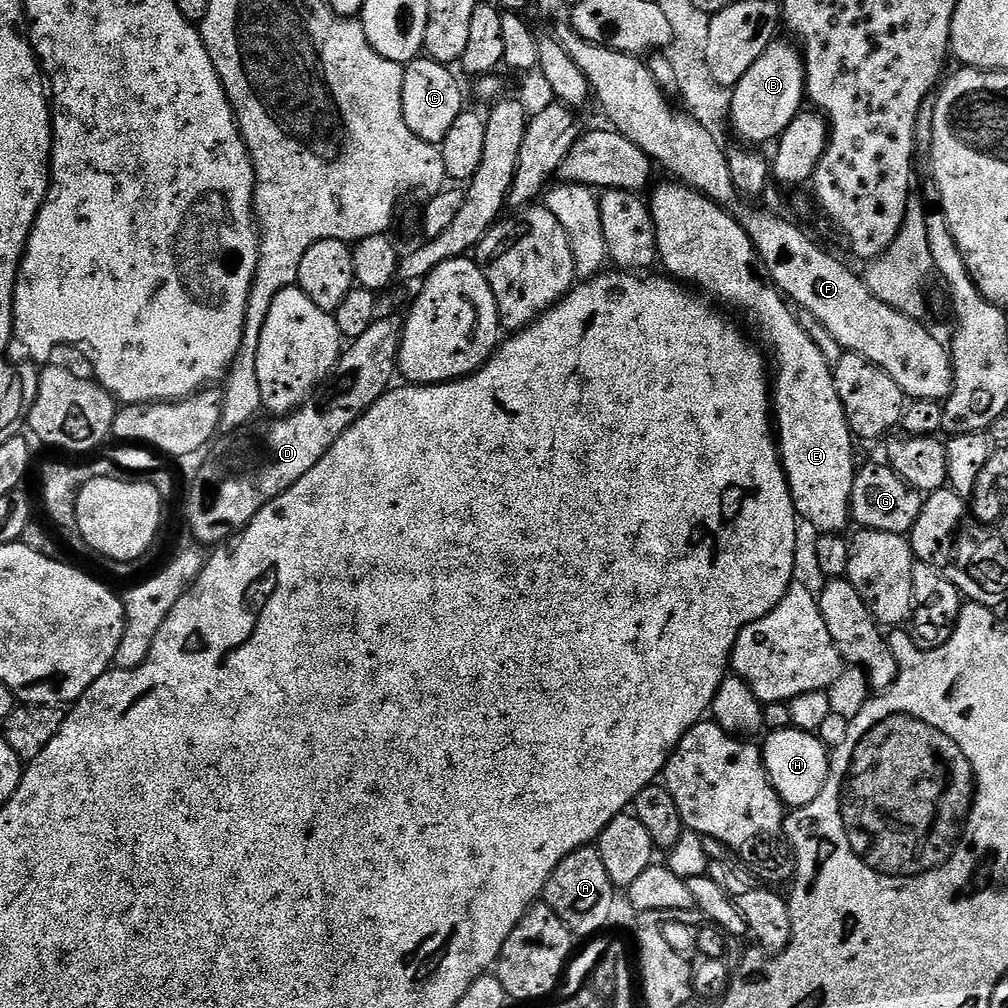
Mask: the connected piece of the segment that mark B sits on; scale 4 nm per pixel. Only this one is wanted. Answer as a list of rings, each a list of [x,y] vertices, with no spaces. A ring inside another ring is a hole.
[[[783,38],[773,40],[766,50],[762,50],[758,62],[754,62],[754,66],[750,66],[736,87],[731,89],[732,104],[728,110],[730,128],[732,126],[745,140],[741,140],[745,145],[775,141],[805,107],[804,58],[801,49],[792,44],[787,44]]]

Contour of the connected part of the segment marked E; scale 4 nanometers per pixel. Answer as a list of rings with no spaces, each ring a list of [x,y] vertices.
[[[668,183],[672,184],[660,184],[656,189],[651,189],[653,192],[650,211],[652,226],[656,231],[656,255],[659,263],[664,263],[664,268],[668,271],[665,273],[669,277],[685,285],[693,284],[688,285],[693,289],[701,288],[696,290],[713,301],[721,300],[732,308],[741,308],[744,311],[745,318],[760,335],[759,343],[766,352],[768,347],[767,355],[774,369],[774,379],[770,384],[770,404],[774,409],[774,435],[780,453],[780,465],[784,467],[788,479],[796,515],[803,523],[805,520],[810,527],[817,528],[817,533],[843,533],[844,527],[852,520],[852,491],[858,463],[856,464],[856,456],[852,453],[854,437],[846,422],[846,414],[842,410],[842,398],[838,398],[838,390],[834,386],[833,365],[830,360],[828,364],[823,350],[812,341],[811,334],[796,321],[797,313],[790,307],[789,301],[762,275],[760,256],[756,252],[756,247],[731,211],[715,204],[710,197],[695,192],[687,184]]]

